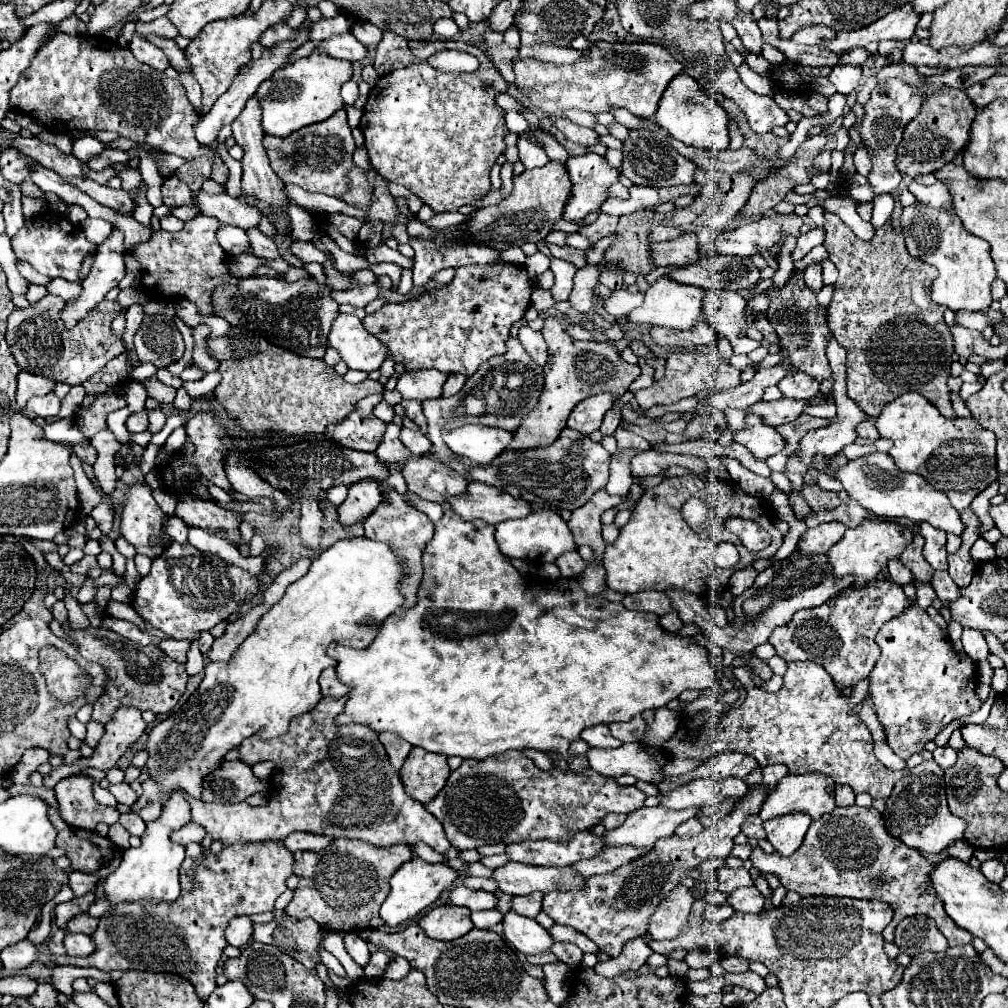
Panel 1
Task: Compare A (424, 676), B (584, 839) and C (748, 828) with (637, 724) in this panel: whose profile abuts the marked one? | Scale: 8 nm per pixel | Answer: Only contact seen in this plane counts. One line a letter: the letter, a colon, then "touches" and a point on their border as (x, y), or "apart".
A: touches (626, 720)
B: apart
C: apart

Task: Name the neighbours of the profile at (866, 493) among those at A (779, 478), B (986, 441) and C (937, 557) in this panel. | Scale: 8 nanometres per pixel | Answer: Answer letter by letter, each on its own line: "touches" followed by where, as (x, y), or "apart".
A: apart
B: touches (925, 479)
C: touches (933, 526)

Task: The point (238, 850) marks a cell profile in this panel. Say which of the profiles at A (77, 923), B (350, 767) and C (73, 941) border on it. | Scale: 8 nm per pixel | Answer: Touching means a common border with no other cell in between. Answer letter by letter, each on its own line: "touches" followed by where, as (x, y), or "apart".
A: touches (96, 927)
B: touches (254, 842)
C: touches (86, 955)

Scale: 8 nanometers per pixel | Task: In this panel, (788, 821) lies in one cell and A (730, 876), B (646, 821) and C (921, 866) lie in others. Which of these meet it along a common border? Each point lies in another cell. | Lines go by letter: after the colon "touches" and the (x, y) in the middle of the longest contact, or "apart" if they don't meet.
A: apart
B: apart
C: touches (798, 847)

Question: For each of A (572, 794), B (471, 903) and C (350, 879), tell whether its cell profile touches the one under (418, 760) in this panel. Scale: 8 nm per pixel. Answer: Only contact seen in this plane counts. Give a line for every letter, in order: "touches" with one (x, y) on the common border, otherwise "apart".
A: touches (439, 790)
B: apart
C: apart

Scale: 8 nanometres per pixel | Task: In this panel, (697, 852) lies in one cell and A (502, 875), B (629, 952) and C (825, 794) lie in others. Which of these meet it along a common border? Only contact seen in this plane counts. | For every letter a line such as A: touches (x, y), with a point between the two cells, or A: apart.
A: touches (567, 890)
B: touches (625, 944)
C: touches (763, 803)

